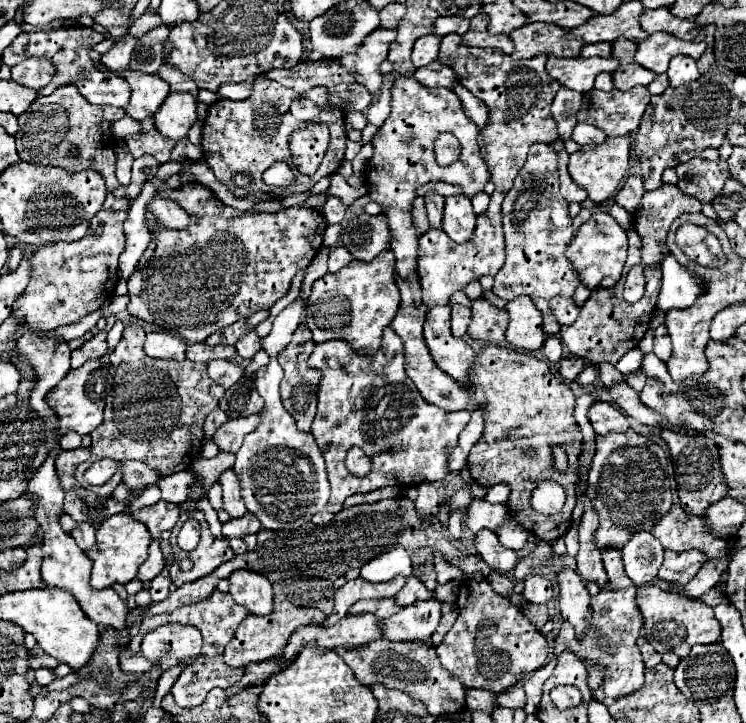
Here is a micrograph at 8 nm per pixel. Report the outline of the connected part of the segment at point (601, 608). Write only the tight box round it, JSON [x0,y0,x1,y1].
[554,586,644,706]

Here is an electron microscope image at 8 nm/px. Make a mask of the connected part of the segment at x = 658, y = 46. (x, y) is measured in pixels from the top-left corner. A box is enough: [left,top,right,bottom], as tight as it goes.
[634,32,706,74]

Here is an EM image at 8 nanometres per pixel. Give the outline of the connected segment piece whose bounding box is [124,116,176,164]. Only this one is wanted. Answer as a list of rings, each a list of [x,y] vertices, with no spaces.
[[[150,116],[148,120],[142,120],[140,122],[142,130],[138,134],[132,134],[132,136],[126,136],[126,146],[130,150],[130,154],[134,158],[140,158],[144,154],[150,154],[154,156],[160,164],[168,162],[170,160],[170,154],[172,154],[172,148],[176,146],[174,140],[168,140],[164,138],[156,126],[154,126],[154,116]]]

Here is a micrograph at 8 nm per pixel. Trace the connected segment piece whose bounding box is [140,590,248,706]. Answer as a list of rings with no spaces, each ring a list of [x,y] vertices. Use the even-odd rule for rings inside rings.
[[[214,590],[206,600],[202,602],[196,602],[196,604],[190,604],[190,606],[182,606],[170,614],[160,614],[160,616],[146,616],[142,620],[142,626],[140,626],[140,632],[146,634],[148,630],[154,630],[162,624],[168,624],[168,622],[180,622],[180,624],[192,624],[196,626],[200,632],[202,632],[202,652],[200,656],[180,674],[178,682],[172,686],[172,696],[174,700],[180,704],[180,706],[200,706],[206,698],[206,694],[212,690],[212,688],[228,688],[232,684],[236,684],[240,680],[240,676],[244,674],[242,668],[228,668],[222,660],[222,654],[224,654],[224,648],[226,644],[232,640],[236,628],[240,626],[240,622],[248,616],[248,610],[240,604],[234,602],[234,598],[230,594],[224,594],[220,590]]]

